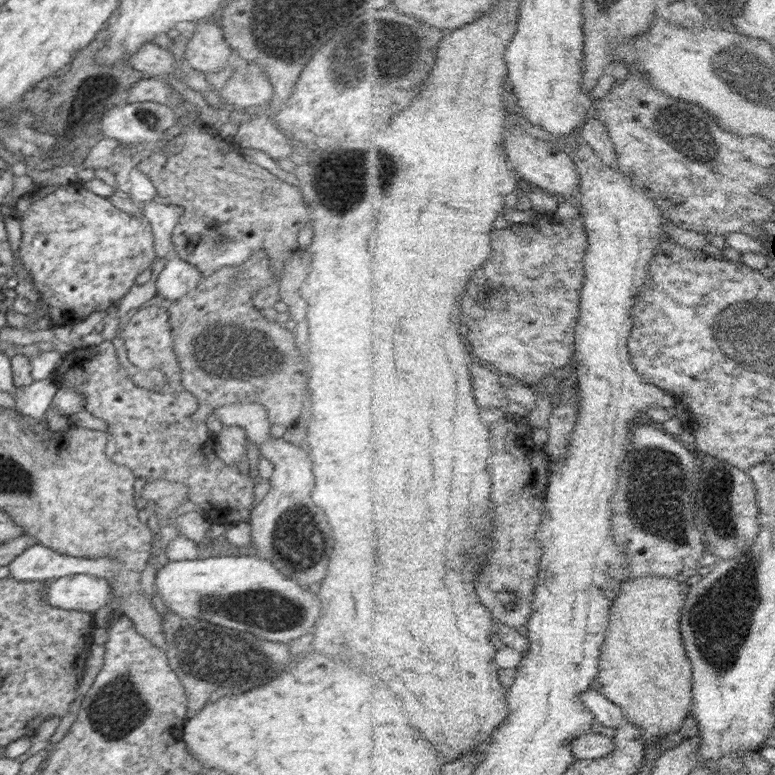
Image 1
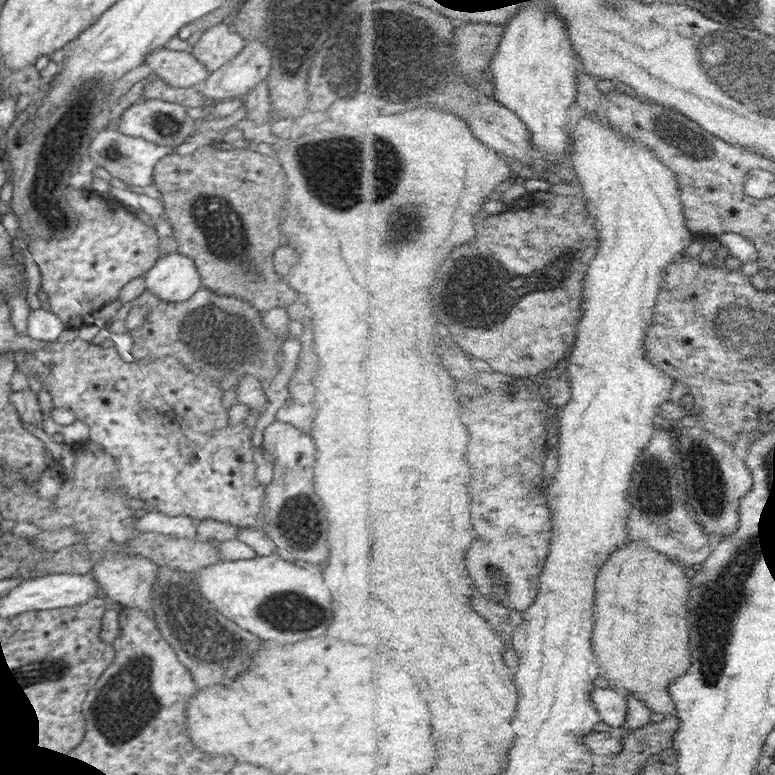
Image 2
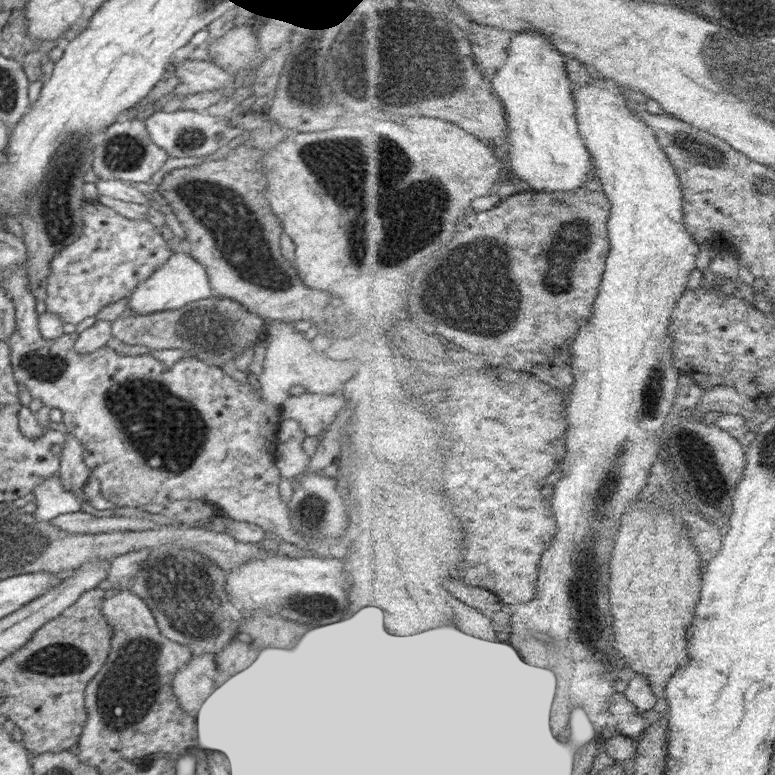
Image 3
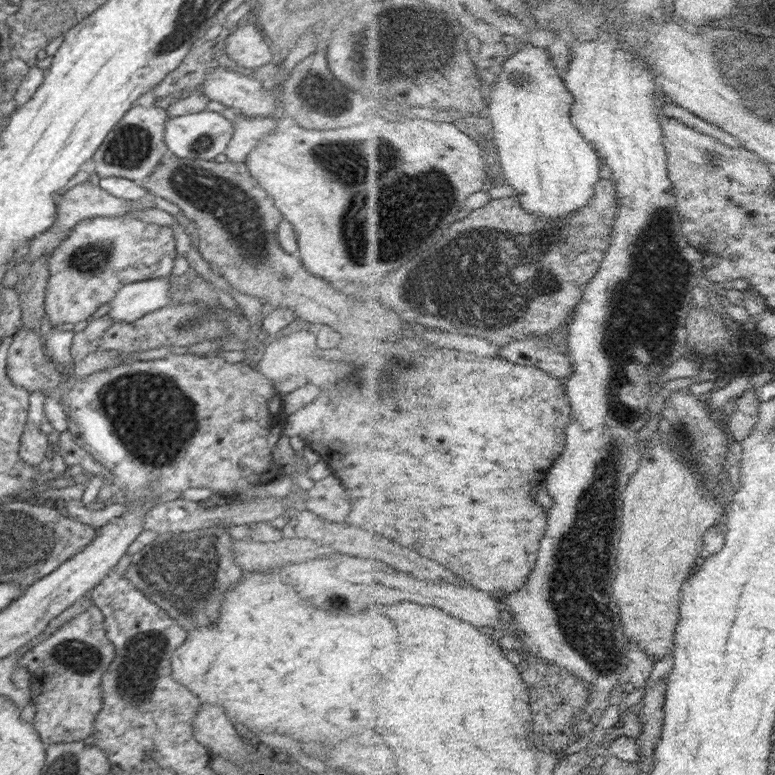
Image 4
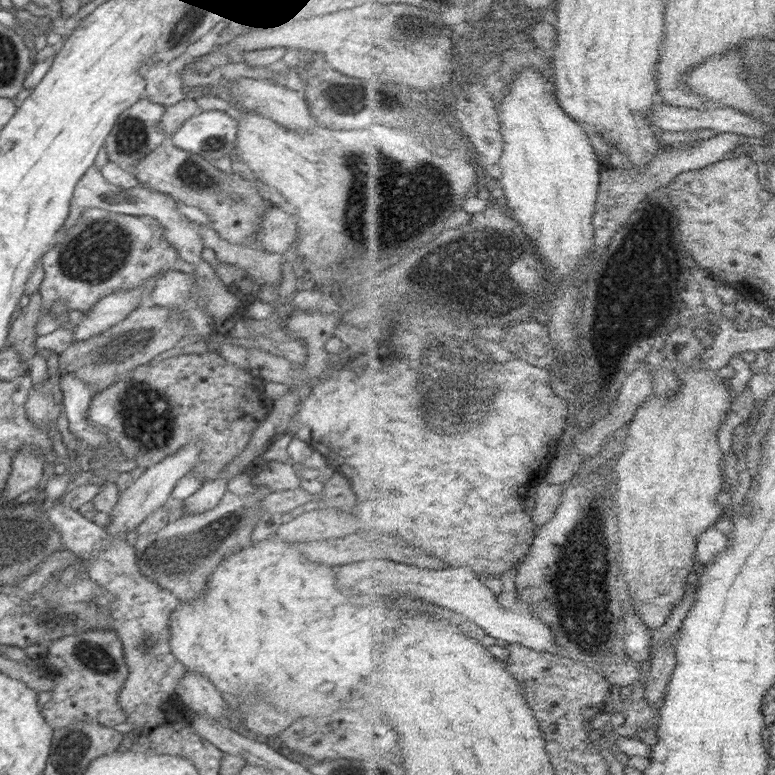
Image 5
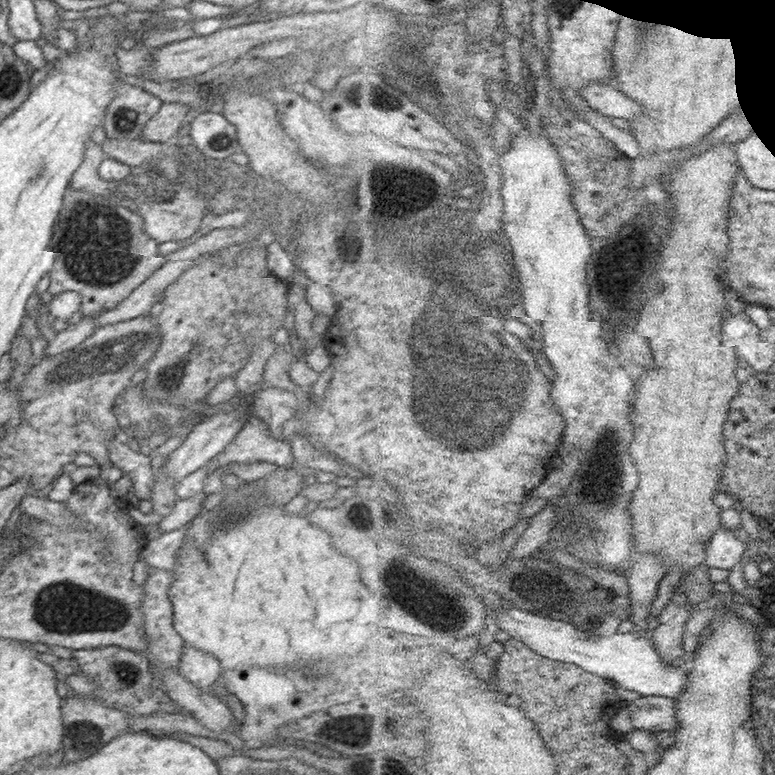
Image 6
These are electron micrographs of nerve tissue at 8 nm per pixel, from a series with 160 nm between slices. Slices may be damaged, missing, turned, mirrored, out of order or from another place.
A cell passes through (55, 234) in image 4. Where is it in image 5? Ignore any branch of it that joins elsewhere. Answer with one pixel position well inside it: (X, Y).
(91, 192)

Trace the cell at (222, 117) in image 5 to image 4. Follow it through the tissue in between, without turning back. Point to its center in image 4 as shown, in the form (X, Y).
(201, 136)

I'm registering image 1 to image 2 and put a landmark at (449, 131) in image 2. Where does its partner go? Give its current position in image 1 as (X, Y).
(453, 135)

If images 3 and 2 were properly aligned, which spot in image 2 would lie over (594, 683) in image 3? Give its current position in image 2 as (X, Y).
(590, 679)

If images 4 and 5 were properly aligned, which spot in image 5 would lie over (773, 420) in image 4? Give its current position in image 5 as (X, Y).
(773, 420)

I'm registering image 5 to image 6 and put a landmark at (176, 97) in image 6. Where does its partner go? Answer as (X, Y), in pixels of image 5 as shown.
(183, 98)

